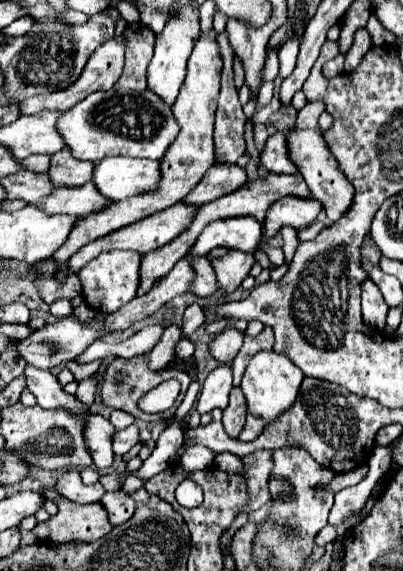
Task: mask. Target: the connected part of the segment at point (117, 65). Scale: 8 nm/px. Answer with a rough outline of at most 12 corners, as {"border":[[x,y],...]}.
{"border":[[125,36],[105,40],[67,90],[27,98],[21,114],[69,110],[123,72]]}

